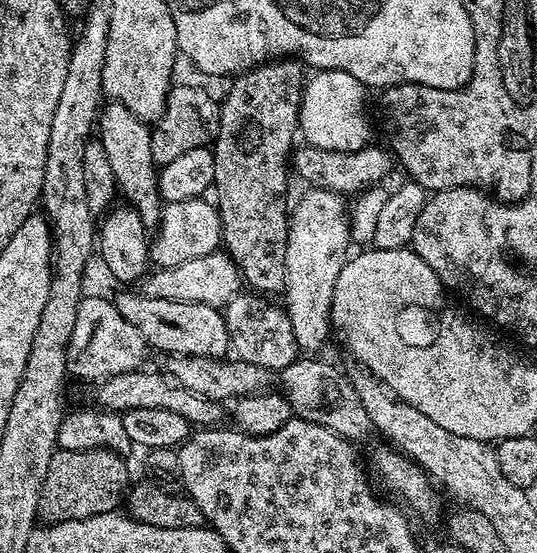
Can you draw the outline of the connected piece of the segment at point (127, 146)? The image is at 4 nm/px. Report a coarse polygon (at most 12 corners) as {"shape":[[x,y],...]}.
{"shape":[[107,103],[97,140],[144,225],[165,204],[148,122]]}

